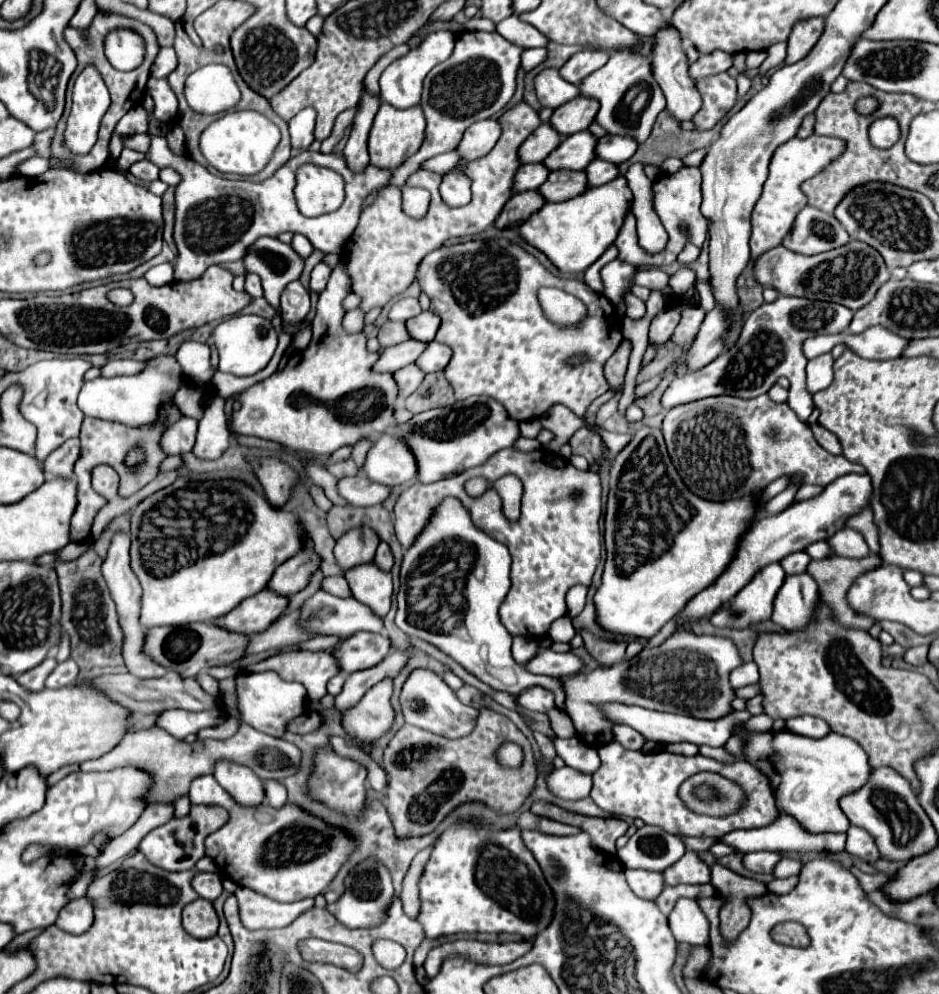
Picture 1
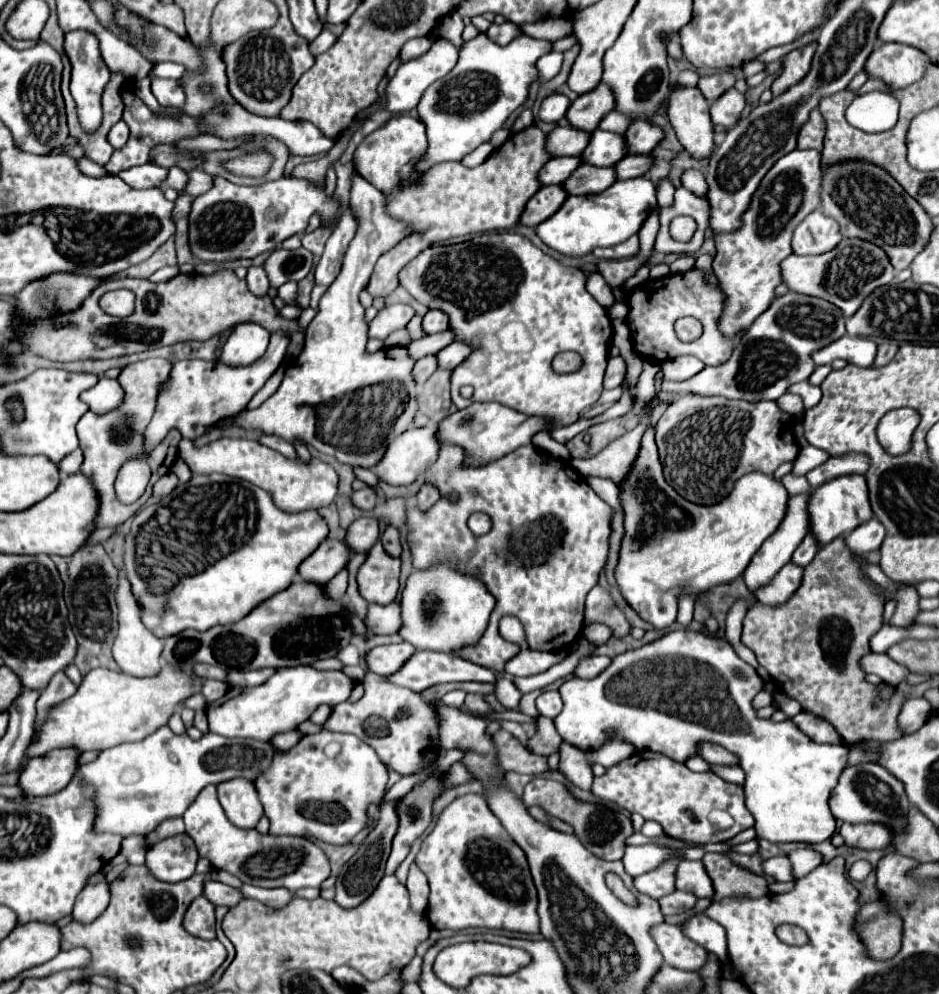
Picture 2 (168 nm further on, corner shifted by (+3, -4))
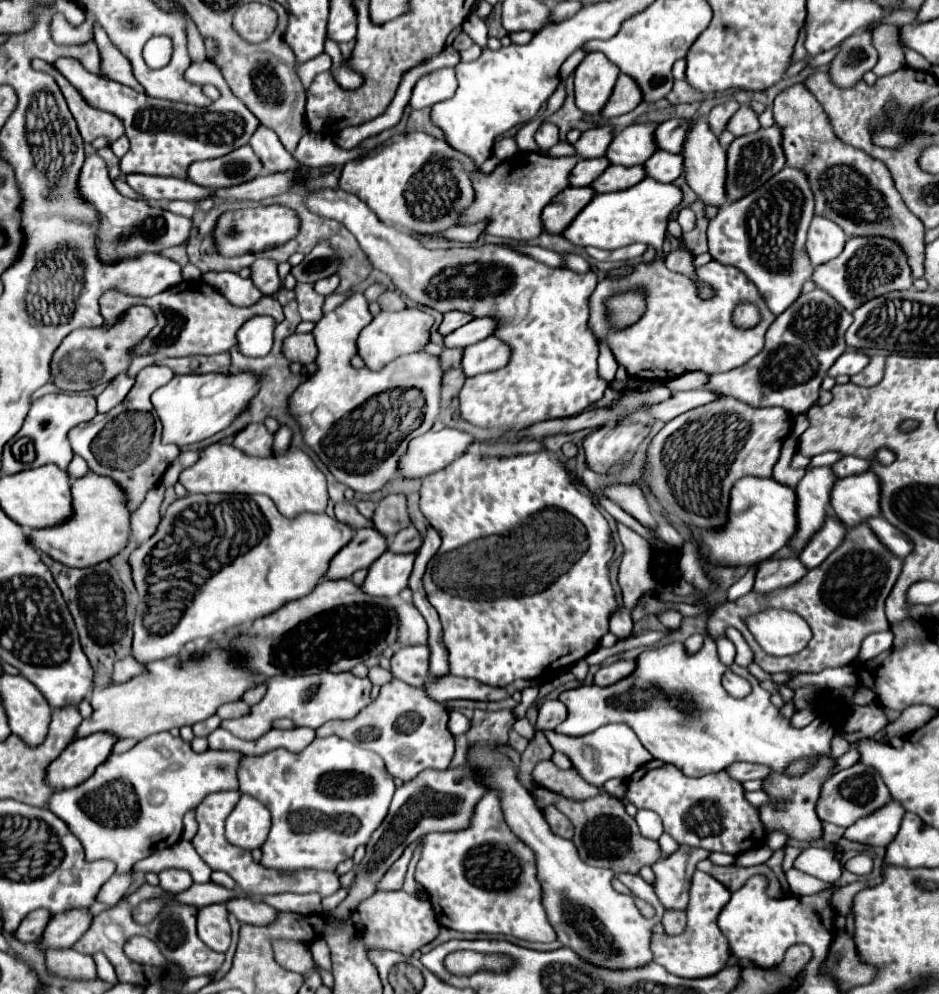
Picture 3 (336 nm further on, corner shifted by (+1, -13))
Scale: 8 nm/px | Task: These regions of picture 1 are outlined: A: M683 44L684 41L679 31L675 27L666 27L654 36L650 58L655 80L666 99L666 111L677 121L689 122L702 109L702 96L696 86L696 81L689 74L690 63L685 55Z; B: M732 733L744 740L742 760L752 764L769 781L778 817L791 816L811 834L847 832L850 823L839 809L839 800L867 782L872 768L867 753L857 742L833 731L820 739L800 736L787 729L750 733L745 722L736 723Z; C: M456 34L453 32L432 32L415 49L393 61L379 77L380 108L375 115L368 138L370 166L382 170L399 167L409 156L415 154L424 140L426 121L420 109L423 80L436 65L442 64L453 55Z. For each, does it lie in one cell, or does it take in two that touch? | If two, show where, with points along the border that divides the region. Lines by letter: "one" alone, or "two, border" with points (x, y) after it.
A: one
B: one
C: two, border (382, 102), (385, 101), (399, 109), (416, 104), (419, 105)

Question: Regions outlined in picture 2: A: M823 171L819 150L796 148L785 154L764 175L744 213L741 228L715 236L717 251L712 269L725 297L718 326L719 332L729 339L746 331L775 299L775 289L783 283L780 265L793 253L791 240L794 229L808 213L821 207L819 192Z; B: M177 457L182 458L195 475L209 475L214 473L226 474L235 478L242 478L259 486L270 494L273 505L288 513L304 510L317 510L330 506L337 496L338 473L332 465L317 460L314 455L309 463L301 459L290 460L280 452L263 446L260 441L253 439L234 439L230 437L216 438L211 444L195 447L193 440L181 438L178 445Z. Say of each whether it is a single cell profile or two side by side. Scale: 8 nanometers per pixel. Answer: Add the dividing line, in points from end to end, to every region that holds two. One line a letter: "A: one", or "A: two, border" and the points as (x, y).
A: one
B: one

